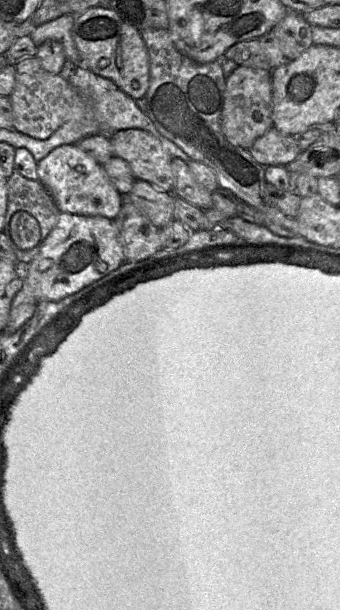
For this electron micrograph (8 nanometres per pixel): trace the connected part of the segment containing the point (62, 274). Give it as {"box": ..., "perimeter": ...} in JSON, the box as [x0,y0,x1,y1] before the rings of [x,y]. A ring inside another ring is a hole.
{"box":[24,212,124,301],"perimeter":[[[63,212],[37,255],[25,265],[24,279],[39,301],[57,301],[101,279],[124,262],[115,220]]]}

